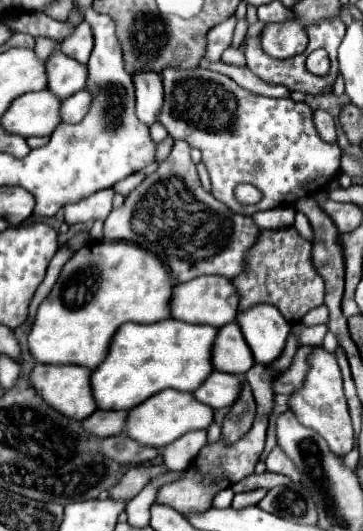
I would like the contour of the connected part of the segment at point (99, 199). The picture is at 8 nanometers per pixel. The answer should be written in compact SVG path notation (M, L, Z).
M103 189L73 205L65 205L65 223L73 225L73 223L95 221L95 219L105 221L113 209L113 195L115 195L113 189Z

